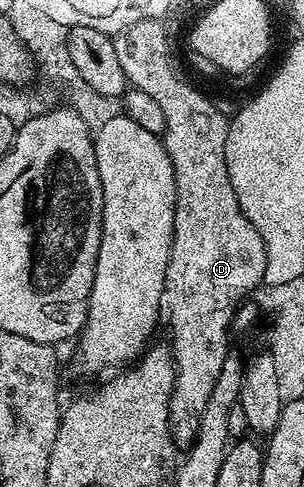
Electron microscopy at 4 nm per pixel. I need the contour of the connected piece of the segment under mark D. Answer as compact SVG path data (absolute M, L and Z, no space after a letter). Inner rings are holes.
M159 18L133 22L133 26L118 33L114 41L128 85L149 94L165 114L161 139L173 162L175 175L175 225L162 298L166 308L165 320L171 323L169 347L171 359L175 362L175 385L169 398L169 426L172 440L180 449L186 450L199 433L207 399L209 394L213 394L213 382L217 382L217 374L221 374L221 366L225 366L225 358L229 354L227 335L233 332L236 311L245 298L263 284L267 251L261 242L261 234L253 230L253 222L245 218L237 202L233 182L229 182L225 162L228 117L219 113L218 106L209 97L202 96L193 85L186 84L175 73L175 64L170 56L171 44L167 41L167 28L163 23Z

